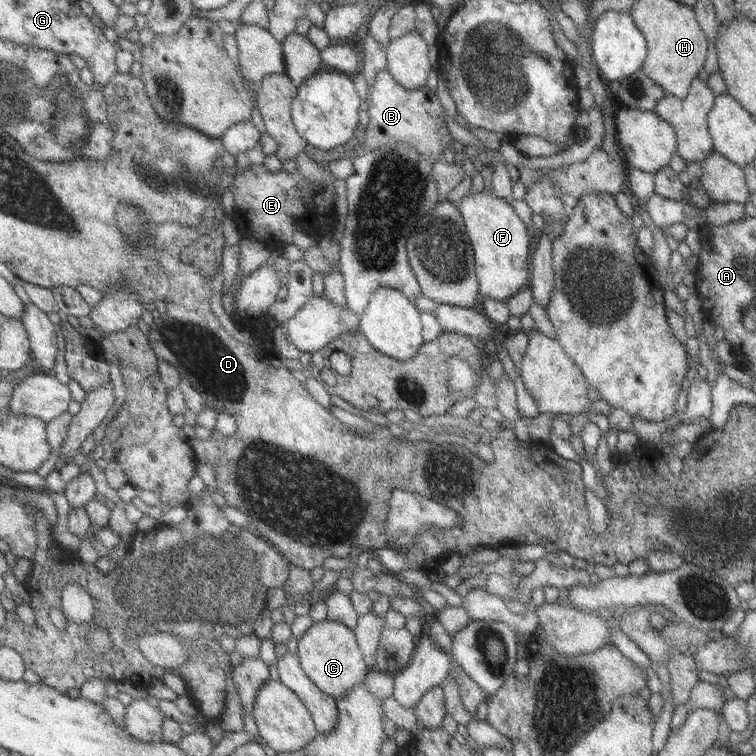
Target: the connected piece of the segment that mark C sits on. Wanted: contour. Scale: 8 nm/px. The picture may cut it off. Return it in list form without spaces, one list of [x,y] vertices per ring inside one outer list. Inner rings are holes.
[[[323,620],[313,623],[296,641],[295,656],[299,660],[301,670],[325,694],[336,700],[343,698],[349,690],[363,682],[369,672],[369,667],[363,662],[362,655],[356,646],[353,632],[339,622]]]

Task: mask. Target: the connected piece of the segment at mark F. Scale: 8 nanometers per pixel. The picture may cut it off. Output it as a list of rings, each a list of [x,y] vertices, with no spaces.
[[[491,190],[467,193],[456,207],[461,214],[465,232],[472,248],[477,294],[504,302],[528,284],[529,234],[513,208]]]

